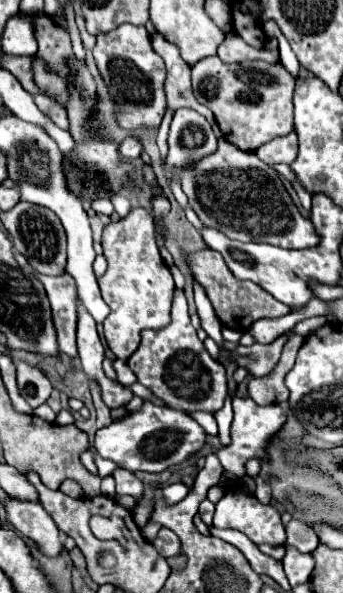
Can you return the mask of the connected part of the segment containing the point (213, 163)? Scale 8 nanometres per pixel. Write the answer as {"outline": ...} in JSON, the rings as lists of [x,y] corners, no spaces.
{"outline":[[[219,138],[215,154],[181,170],[181,188],[199,220],[239,242],[265,242],[281,248],[309,248],[319,244],[313,224],[303,218],[279,180],[279,174],[255,154],[243,152]]]}

